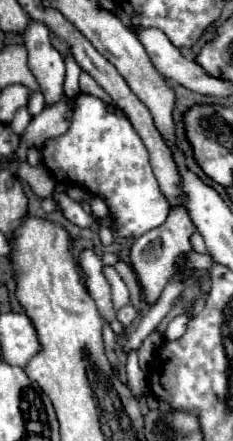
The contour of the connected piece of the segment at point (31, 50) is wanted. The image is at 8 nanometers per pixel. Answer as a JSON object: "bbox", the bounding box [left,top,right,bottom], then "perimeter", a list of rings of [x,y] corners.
{"bbox":[23,20,65,106],"perimeter":[[[31,20],[29,30],[23,36],[27,48],[27,64],[39,82],[45,96],[45,106],[53,106],[63,98],[65,62],[49,40],[49,28],[41,22]]]}

